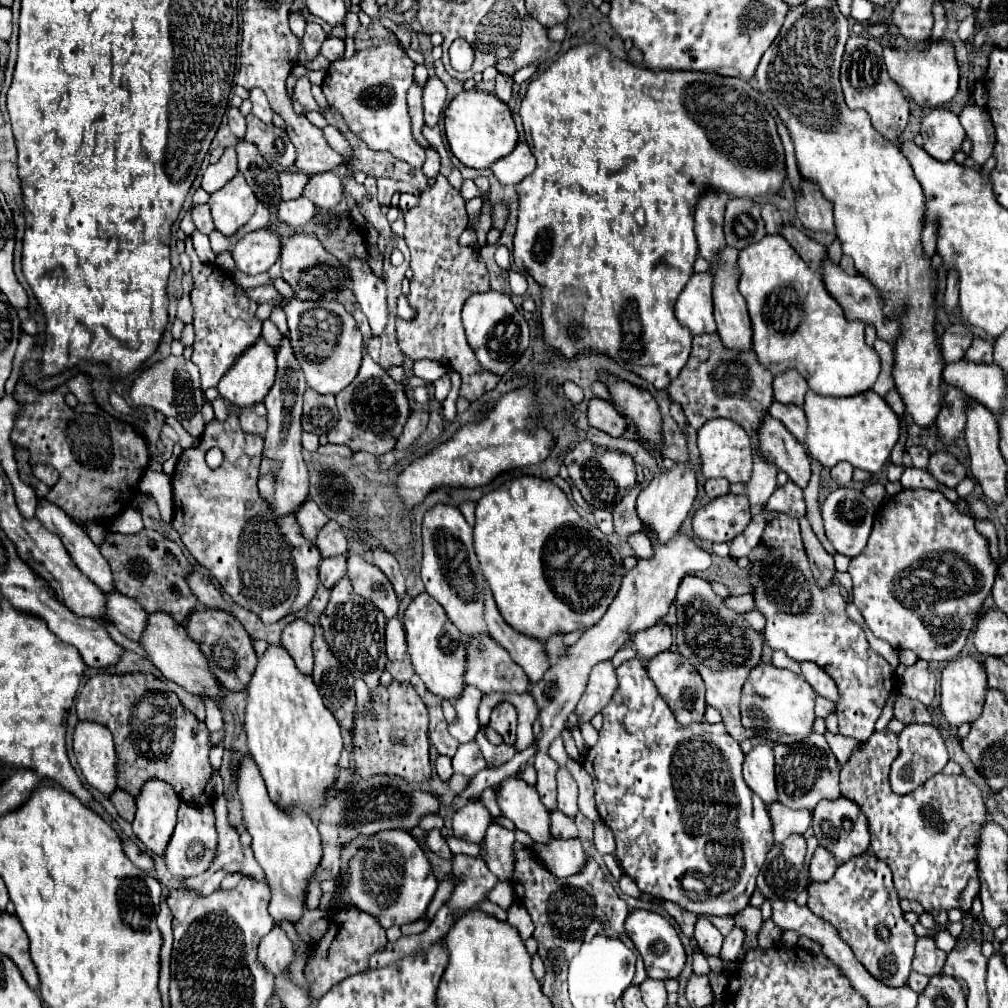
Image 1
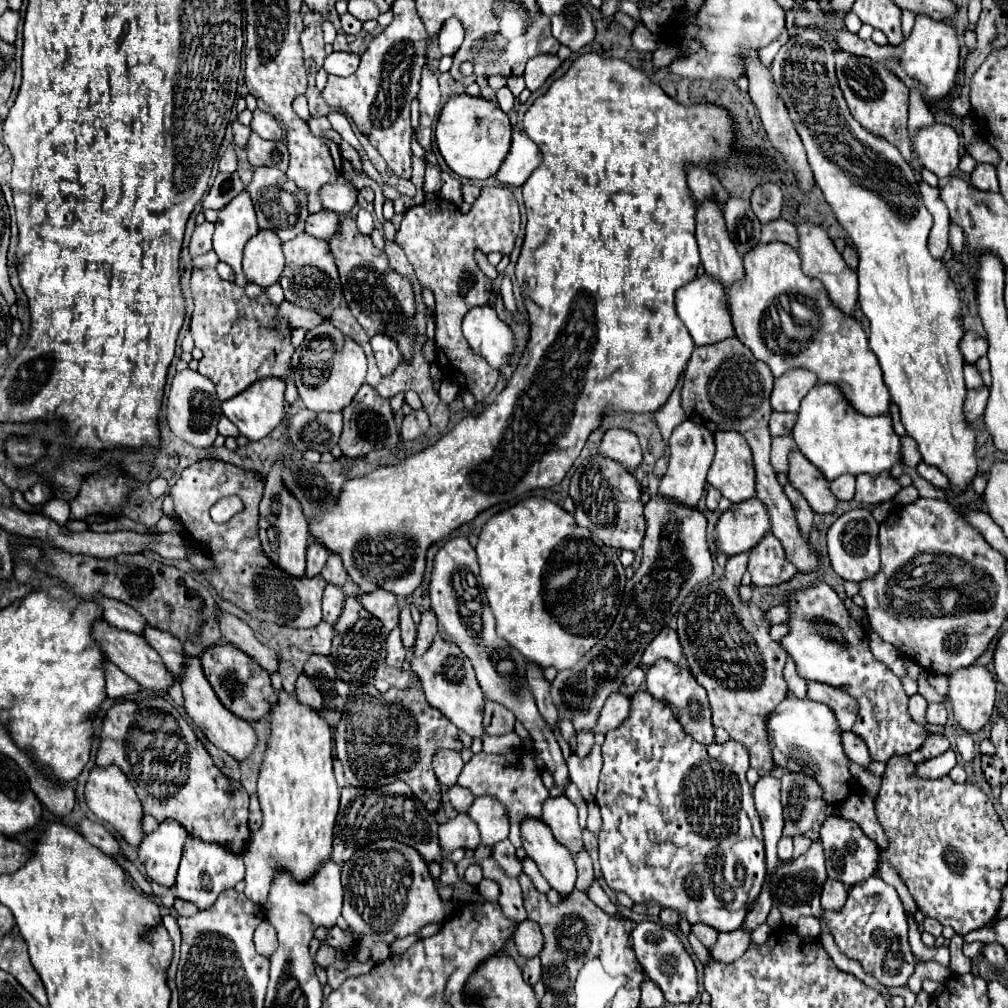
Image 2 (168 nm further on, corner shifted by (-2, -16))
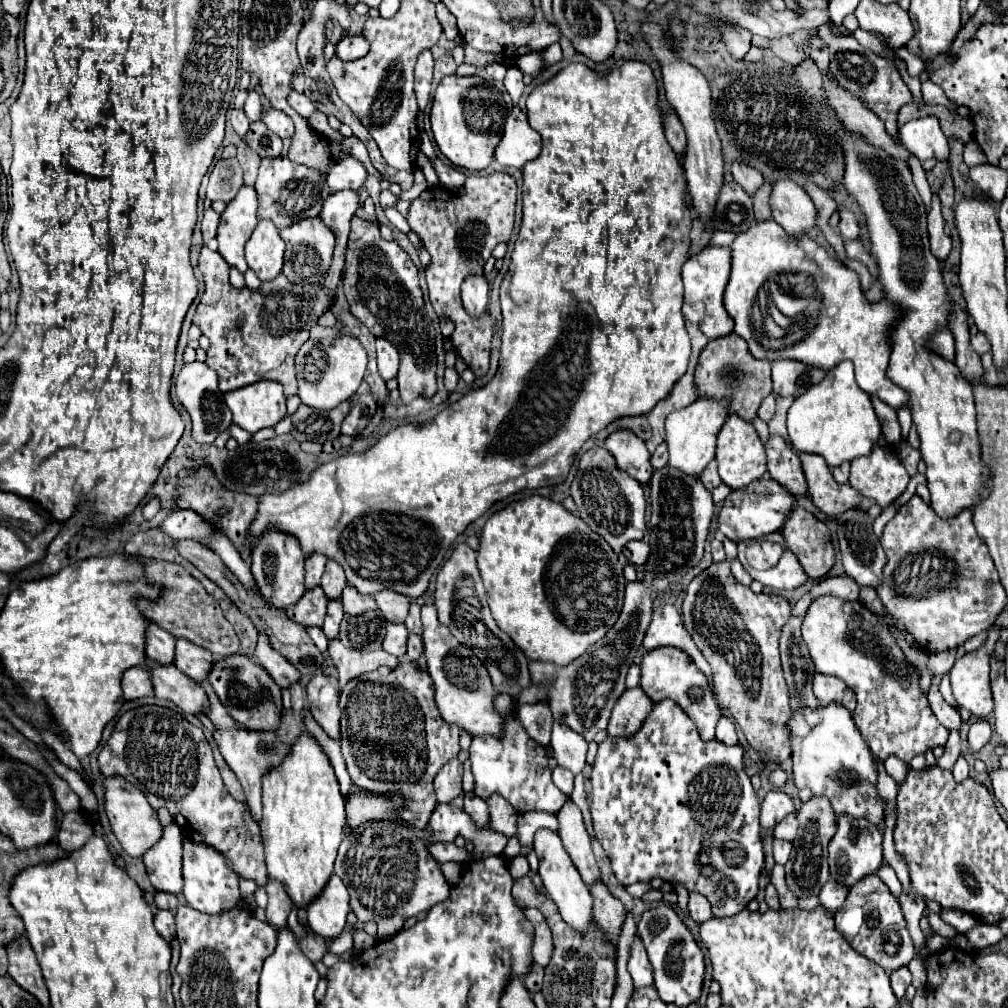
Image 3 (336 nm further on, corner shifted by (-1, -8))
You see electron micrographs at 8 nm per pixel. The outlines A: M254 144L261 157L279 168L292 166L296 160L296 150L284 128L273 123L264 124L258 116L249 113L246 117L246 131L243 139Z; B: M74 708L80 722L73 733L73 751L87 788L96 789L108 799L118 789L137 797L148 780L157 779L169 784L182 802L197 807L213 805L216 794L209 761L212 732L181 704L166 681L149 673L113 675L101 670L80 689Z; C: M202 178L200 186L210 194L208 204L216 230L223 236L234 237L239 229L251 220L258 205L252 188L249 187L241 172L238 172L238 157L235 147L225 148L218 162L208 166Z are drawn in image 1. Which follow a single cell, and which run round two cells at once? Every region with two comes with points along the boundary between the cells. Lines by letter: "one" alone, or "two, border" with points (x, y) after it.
A: one
B: two, border (80, 721), (100, 722), (110, 732), (116, 751), (115, 774), (118, 788)
C: two, border (238, 172), (224, 184), (210, 195)

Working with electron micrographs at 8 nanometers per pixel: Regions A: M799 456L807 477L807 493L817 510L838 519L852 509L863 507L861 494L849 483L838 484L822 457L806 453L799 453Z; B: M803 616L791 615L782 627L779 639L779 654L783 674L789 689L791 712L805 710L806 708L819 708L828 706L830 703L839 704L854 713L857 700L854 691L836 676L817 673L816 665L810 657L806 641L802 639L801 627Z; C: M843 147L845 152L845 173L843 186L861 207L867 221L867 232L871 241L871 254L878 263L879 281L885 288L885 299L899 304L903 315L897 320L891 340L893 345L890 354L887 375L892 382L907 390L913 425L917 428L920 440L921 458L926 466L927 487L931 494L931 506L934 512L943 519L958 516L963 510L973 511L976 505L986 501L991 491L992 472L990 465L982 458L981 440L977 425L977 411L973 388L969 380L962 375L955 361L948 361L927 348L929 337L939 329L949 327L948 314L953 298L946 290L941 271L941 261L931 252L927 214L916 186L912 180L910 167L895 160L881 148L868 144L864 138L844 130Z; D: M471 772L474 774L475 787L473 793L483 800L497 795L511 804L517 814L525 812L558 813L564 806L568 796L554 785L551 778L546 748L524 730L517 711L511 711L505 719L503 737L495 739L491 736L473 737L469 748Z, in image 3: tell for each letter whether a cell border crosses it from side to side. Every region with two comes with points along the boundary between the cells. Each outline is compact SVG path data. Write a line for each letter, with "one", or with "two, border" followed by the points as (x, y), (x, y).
A: one
B: two, border (816, 672), (813, 675), (812, 691), (820, 705)
C: one
D: one

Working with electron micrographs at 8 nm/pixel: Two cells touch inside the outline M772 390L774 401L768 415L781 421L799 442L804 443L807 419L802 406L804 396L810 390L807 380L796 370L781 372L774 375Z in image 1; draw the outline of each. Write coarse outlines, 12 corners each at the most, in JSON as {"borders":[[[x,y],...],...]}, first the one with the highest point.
{"borders":[[[796,370],[774,375],[774,401],[804,406],[807,380]],[[773,401],[768,415],[781,421],[799,442],[805,442],[803,407]]]}

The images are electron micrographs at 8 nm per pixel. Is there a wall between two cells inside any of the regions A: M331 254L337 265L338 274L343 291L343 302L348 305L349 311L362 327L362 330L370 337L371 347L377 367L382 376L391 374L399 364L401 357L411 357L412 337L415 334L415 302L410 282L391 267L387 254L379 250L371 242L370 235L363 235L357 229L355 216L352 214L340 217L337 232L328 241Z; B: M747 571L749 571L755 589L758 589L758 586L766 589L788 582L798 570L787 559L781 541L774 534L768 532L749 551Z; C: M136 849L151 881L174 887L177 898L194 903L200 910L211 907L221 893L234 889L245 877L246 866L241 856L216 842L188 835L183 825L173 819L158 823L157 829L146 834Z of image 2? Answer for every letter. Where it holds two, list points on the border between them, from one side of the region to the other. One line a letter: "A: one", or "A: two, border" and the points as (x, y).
A: two, border (370, 337), (376, 332), (387, 334), (396, 343), (402, 356)
B: one
C: two, border (188, 835), (184, 839), (181, 848), (181, 857), (175, 875), (174, 886)

